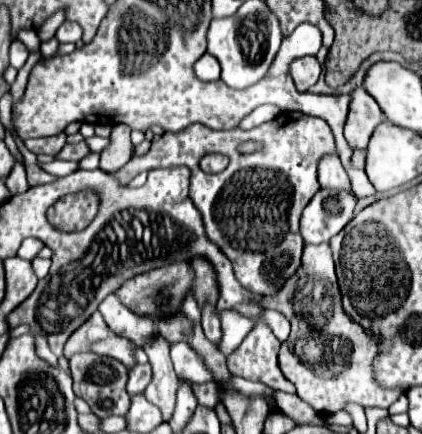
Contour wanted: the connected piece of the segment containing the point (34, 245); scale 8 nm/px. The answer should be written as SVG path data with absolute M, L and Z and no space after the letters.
M27 237L23 243L21 243L21 247L19 247L19 257L23 257L23 259L27 259L27 261L33 261L35 259L35 255L37 255L37 251L43 247L43 243L39 241L39 239L35 239L35 237Z

